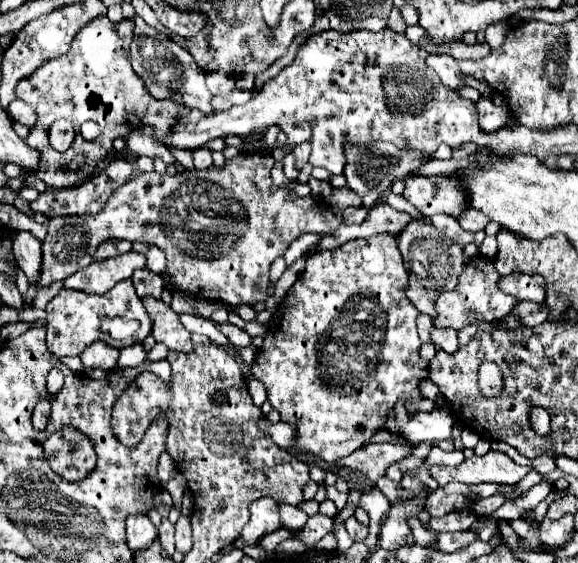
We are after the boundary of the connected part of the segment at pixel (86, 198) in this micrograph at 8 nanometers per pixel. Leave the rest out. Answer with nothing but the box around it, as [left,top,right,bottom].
[31,160,135,218]

